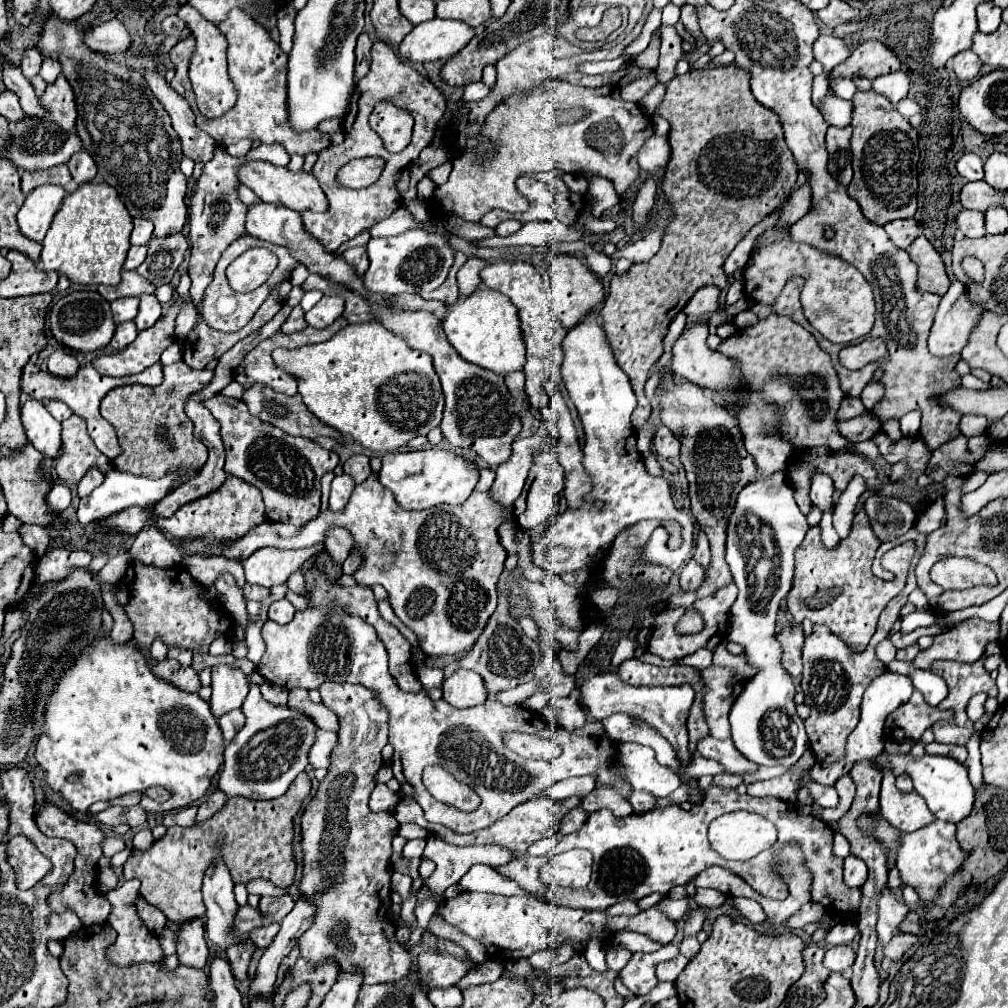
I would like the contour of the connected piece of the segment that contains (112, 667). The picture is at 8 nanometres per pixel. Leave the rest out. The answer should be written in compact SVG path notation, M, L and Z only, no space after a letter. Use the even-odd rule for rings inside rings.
M104 634L102 638L96 638L92 640L74 660L72 664L64 670L64 674L58 678L58 684L56 688L52 690L48 702L46 702L46 712L44 712L44 732L42 736L38 736L36 740L36 752L34 752L34 758L40 766L40 770L44 772L44 780L48 784L48 788L52 792L60 792L68 804L74 808L74 810L88 810L90 804L98 802L98 800L112 800L112 798L118 798L118 796L124 796L128 792L140 792L142 794L142 800L140 800L140 806L146 810L146 812L170 812L170 810L176 810L176 808L184 808L184 806L190 806L192 802L200 800L206 792L208 792L208 786L210 786L210 780L212 776L218 772L220 764L222 764L222 732L220 732L220 726L214 718L214 714L210 712L210 704L204 702L198 694L192 694L192 692L180 692L180 688L176 688L174 684L170 682L164 682L162 678L154 676L154 672L150 670L148 666L148 660L146 656L140 652L140 648L134 644L134 642L126 642L126 644L116 644L108 634ZM70 774L76 774L78 780L76 782L66 782ZM150 786L164 786L172 792L172 798L168 802L154 802L150 800L144 792L150 788Z

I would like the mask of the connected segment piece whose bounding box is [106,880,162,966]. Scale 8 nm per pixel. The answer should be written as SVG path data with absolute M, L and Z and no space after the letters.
M126 880L120 888L114 888L108 892L108 900L112 904L112 912L108 916L108 924L118 932L118 938L116 938L116 944L108 950L110 958L118 964L118 966L126 966L126 964L132 964L132 962L156 962L162 958L162 948L160 948L160 942L158 938L140 922L134 906L132 906L132 900L138 896L138 888L140 888L140 880Z

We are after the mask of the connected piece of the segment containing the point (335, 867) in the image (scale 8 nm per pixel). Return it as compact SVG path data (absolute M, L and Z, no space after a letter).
M324 682L320 686L322 704L330 708L340 722L338 744L334 746L334 756L330 758L330 768L326 778L320 782L320 788L312 802L302 814L302 882L298 886L300 898L308 898L316 906L312 926L298 938L300 956L312 964L322 964L334 956L334 962L340 966L340 972L360 972L368 984L402 980L408 976L410 958L402 944L394 938L392 914L390 914L390 858L392 858L392 836L398 830L398 822L390 810L370 812L368 800L370 792L376 788L376 774L380 770L380 752L388 742L388 714L378 708L378 700L360 684L338 684Z

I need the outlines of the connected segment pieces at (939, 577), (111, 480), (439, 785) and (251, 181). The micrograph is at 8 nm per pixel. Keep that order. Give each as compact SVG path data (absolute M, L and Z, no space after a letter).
M944 558L932 566L932 582L944 590L968 590L974 586L994 586L996 576L974 560Z
M110 468L106 474L104 474L104 482L86 498L80 500L80 508L78 508L78 520L82 526L94 522L94 520L104 520L116 512L122 512L130 506L142 506L142 508L148 508L150 504L156 504L160 502L164 496L170 494L170 488L174 484L174 480L178 480L180 476L178 474L166 474L164 478L158 478L158 480L150 480L150 478L140 478L140 476L134 476L134 474L126 474L126 472L120 472L118 468Z
M440 764L426 766L422 780L436 800L450 804L458 810L472 812L472 808L478 808L480 804L480 796L468 784L454 780L454 776L450 776L450 772L446 772Z
M248 162L238 170L238 178L244 186L254 190L262 202L276 204L276 206L286 206L296 212L312 210L312 212L326 212L328 210L328 200L318 184L318 180L312 174L306 172L290 172L288 168L278 168L268 162Z

